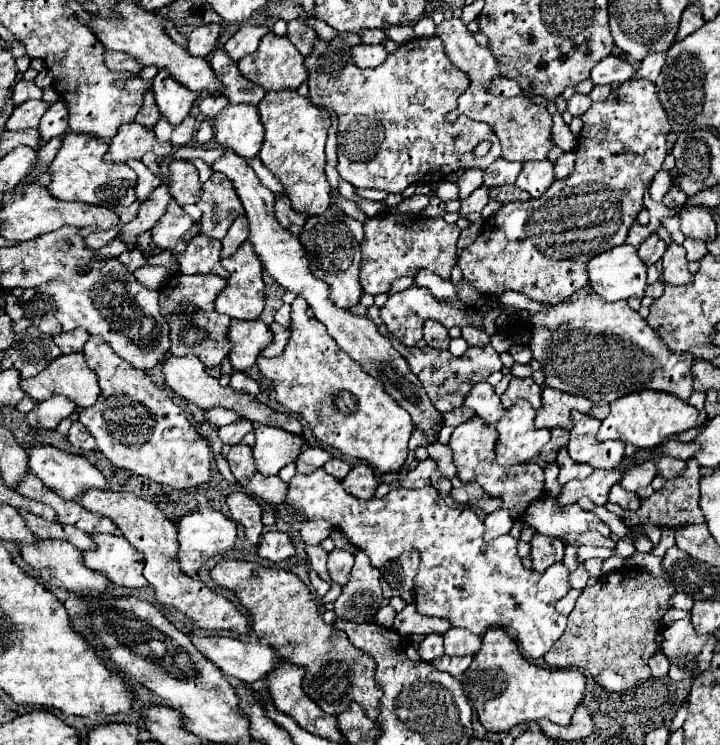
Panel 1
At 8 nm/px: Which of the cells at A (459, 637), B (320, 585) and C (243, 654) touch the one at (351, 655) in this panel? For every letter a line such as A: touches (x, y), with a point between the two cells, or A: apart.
A: apart
B: touches (313, 595)
C: touches (275, 650)

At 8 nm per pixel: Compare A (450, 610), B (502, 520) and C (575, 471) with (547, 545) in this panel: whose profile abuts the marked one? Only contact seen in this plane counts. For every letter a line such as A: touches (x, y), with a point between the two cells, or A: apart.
A: touches (546, 568)
B: apart
C: apart

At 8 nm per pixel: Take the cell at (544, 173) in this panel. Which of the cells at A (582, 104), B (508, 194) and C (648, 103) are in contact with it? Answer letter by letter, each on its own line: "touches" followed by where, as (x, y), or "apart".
A: apart
B: touches (523, 189)
C: touches (544, 192)

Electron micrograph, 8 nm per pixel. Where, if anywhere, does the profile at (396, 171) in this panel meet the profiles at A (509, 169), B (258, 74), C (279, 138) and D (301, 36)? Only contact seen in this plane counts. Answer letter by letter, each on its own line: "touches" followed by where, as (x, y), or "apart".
A: touches (492, 162)
B: touches (306, 69)
C: touches (315, 105)
D: touches (313, 47)

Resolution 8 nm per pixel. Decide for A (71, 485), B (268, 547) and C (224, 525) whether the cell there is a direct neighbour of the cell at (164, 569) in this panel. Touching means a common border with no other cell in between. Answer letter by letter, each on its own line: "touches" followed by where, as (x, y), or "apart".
A: touches (91, 489)
B: apart
C: touches (177, 555)

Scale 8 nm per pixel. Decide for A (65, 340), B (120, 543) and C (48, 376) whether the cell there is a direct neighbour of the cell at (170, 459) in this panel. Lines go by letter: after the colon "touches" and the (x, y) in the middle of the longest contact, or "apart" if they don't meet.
A: touches (85, 343)
B: apart
C: touches (96, 379)

